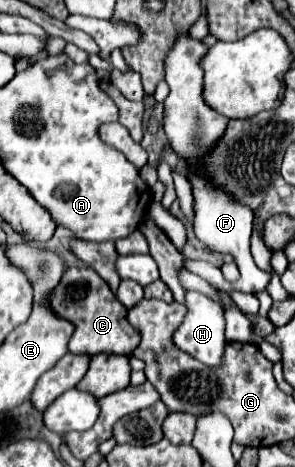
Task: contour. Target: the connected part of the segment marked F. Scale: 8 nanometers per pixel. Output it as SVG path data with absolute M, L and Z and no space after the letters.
M191 176L189 178L191 186L193 186L193 198L195 198L195 236L209 248L215 250L219 254L229 254L235 258L235 264L241 272L241 278L237 282L227 282L221 270L209 263L201 261L184 260L184 266L192 273L197 274L206 280L212 287L219 290L241 290L241 292L257 292L257 290L265 290L267 282L269 282L269 274L265 274L263 270L257 268L251 250L249 250L249 238L251 238L251 226L253 226L253 212L243 204L233 202L221 188L211 186L205 178L201 176Z

